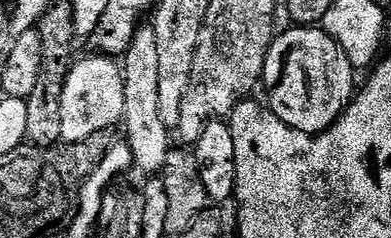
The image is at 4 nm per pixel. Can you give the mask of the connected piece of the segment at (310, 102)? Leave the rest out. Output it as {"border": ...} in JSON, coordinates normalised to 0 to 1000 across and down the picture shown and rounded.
{"border":[[[744,109],[737,134],[716,130],[693,181],[688,227],[678,244],[678,294],[668,340],[683,366],[680,433],[698,479],[729,513],[729,529],[749,529],[749,546],[772,555],[826,555],[854,529],[875,487],[887,441],[898,433],[913,387],[908,353],[910,290],[900,286],[893,244],[872,210],[872,193],[839,134],[816,109]]]}

